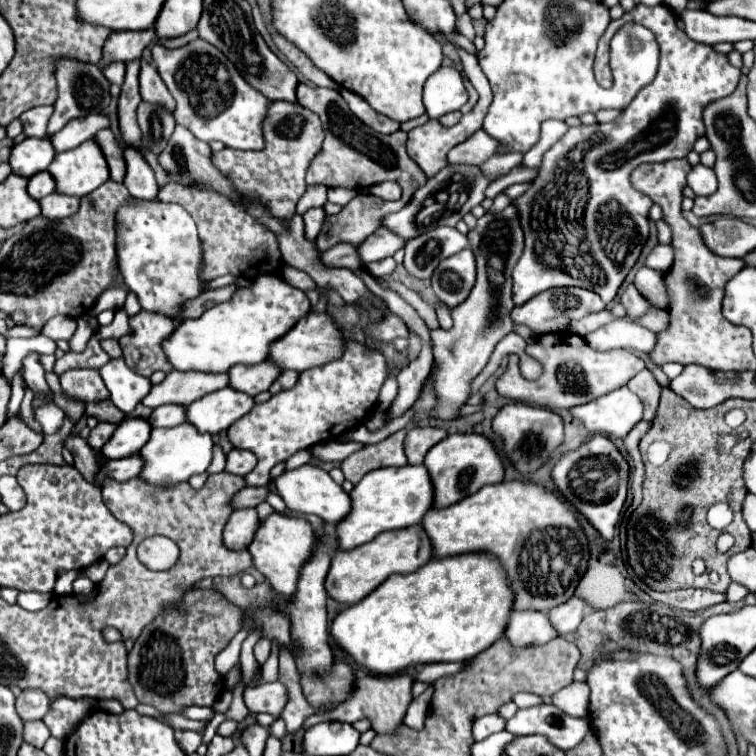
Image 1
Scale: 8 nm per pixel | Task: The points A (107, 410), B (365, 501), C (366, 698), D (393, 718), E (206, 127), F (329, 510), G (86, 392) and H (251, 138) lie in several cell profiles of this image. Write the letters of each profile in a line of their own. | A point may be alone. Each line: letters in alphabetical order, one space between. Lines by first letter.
A
B
C D
E H
F
G

